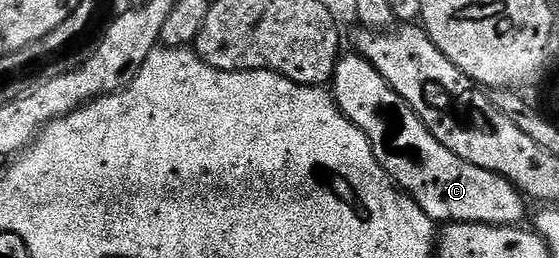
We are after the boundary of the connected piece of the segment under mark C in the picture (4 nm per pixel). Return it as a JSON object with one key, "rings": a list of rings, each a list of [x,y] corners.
{"rings":[[[356,54],[342,55],[333,72],[331,91],[343,115],[367,134],[371,150],[389,179],[412,196],[433,221],[499,226],[517,226],[524,221],[521,219],[525,216],[527,200],[511,181],[447,150],[413,113],[411,106],[387,86],[383,74],[371,62]]]}

